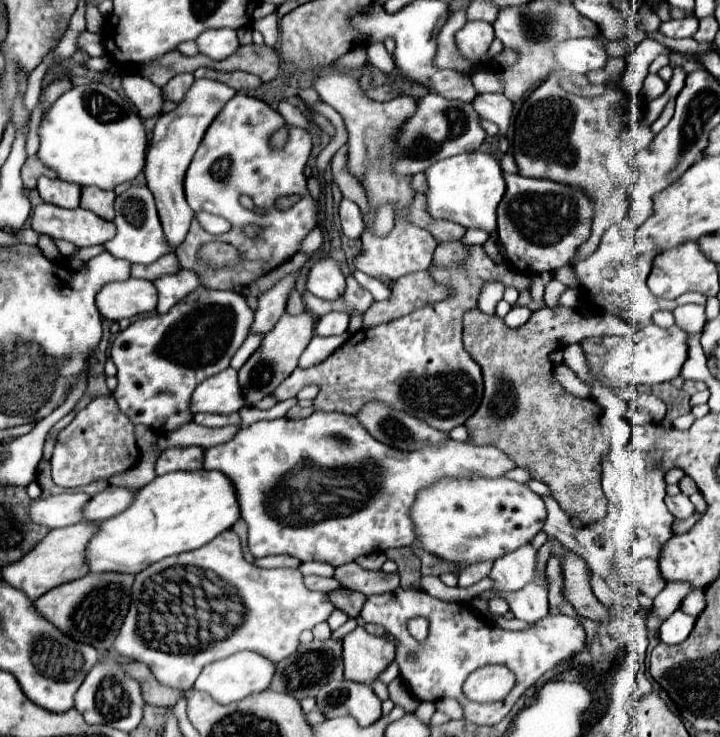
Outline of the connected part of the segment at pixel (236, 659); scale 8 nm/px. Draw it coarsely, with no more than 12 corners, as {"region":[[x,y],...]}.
{"region":[[255,652],[207,664],[193,688],[231,704],[267,690],[275,664]]}

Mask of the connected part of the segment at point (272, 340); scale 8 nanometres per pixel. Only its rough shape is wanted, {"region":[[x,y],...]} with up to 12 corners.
{"region":[[307,310],[283,314],[239,370],[249,402],[297,368],[313,338]]}

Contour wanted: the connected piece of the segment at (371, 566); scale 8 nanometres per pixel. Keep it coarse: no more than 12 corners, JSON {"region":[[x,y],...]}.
{"region":[[369,554],[355,558],[355,562],[367,570],[379,570],[385,554]]}

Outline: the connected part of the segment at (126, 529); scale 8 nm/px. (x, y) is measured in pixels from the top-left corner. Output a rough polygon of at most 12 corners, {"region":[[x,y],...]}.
{"region":[[223,472],[143,486],[87,546],[91,572],[137,574],[239,518]]}

